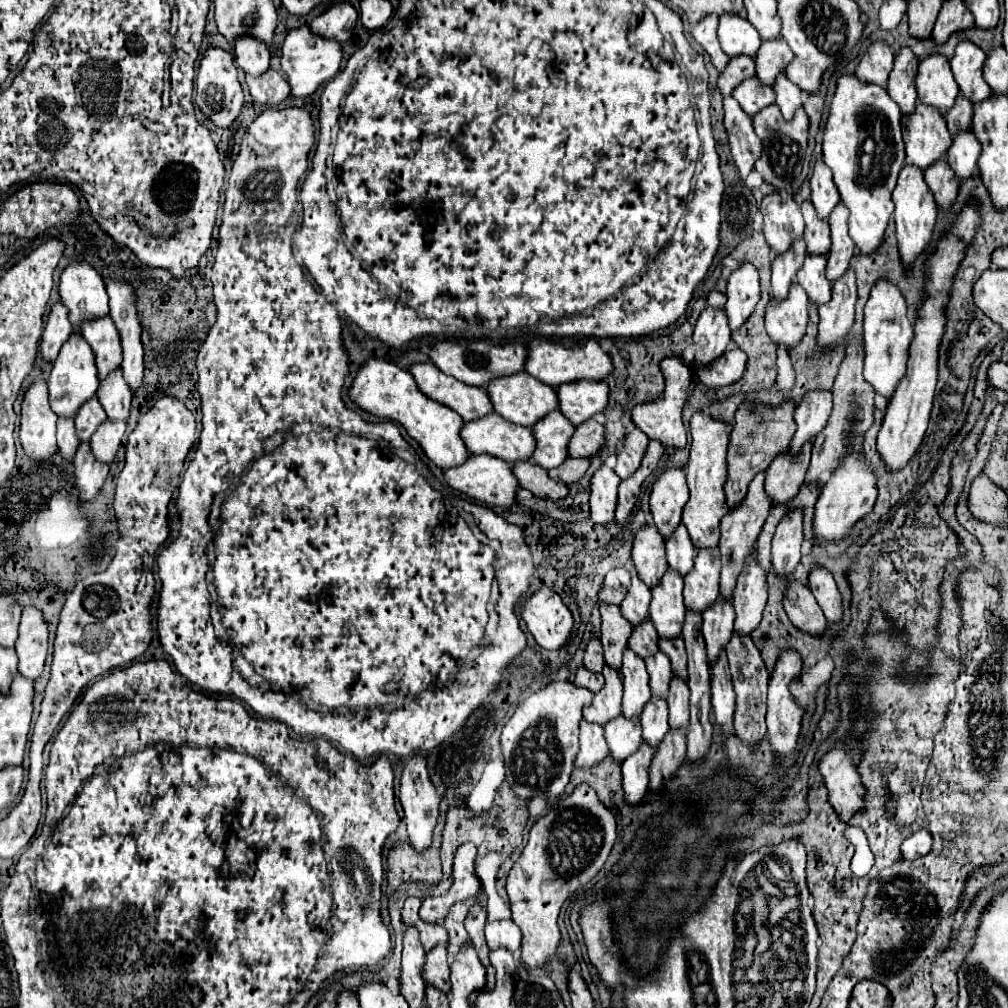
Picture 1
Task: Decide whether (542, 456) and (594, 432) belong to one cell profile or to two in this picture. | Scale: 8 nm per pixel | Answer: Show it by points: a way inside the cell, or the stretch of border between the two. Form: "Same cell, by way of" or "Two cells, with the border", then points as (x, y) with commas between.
Two cells, with the border (569, 457), (566, 448), (568, 447), (569, 439), (572, 437), (575, 427)

